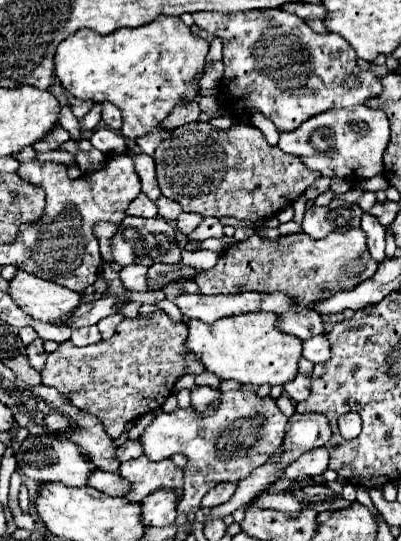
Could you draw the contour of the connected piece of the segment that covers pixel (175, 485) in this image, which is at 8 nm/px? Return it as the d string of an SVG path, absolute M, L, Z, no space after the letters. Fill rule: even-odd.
M140 456L122 462L118 474L132 484L130 492L124 496L126 502L142 502L144 496L156 492L158 488L170 488L178 498L182 498L182 468L178 468L172 460L150 462L146 456Z

